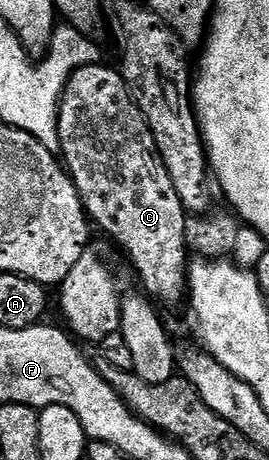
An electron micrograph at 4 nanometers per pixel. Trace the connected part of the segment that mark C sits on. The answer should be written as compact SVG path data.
M95 64L92 66L81 66L68 80L68 84L62 93L62 100L58 103L58 150L61 161L68 171L70 178L74 181L74 186L82 196L82 206L86 210L86 216L95 227L98 226L130 257L130 262L134 265L134 270L138 273L140 281L146 285L145 293L149 295L155 303L167 302L174 306L178 301L185 299L188 294L188 251L186 249L186 237L184 228L188 217L184 204L180 204L180 195L172 185L172 176L168 176L168 168L164 168L164 160L160 160L160 152L152 132L148 128L148 120L144 120L144 112L132 100L128 92L128 84L122 79L121 69L110 66Z

